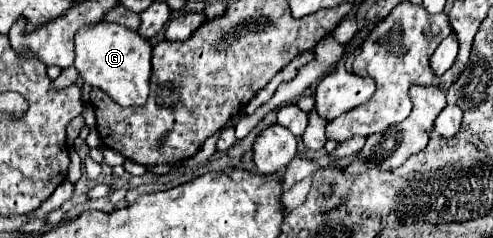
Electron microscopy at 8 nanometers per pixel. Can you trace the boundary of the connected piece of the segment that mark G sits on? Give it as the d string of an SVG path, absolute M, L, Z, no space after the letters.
M100 21L78 29L74 41L76 41L74 67L78 75L84 79L84 83L102 89L122 107L144 105L144 101L148 99L150 57L152 57L152 45L144 37L122 25Z

